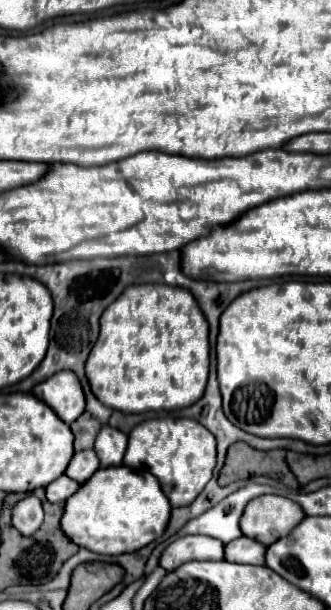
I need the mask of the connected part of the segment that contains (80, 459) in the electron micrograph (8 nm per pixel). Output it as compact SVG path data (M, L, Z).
M82 450L72 456L72 460L66 468L66 476L78 484L84 484L98 468L100 468L100 462L98 462L98 456L94 454L94 450Z

